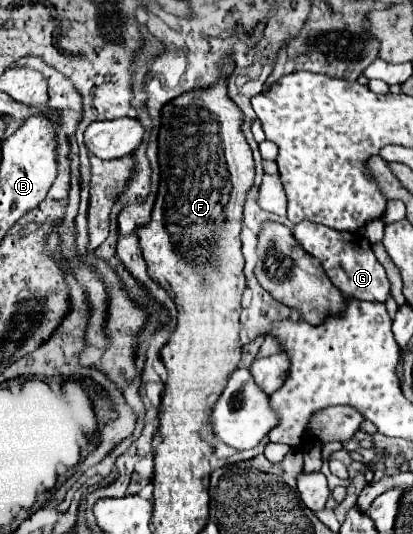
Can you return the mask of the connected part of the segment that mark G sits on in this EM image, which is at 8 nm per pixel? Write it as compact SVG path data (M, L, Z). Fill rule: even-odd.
M313 221L297 223L293 229L293 235L309 255L313 255L315 259L319 259L323 263L325 273L329 275L333 285L341 289L341 293L345 297L371 301L371 303L385 303L387 297L391 295L391 283L389 283L381 263L375 259L371 245L365 237L359 237L355 233L335 231L331 227L317 225Z

